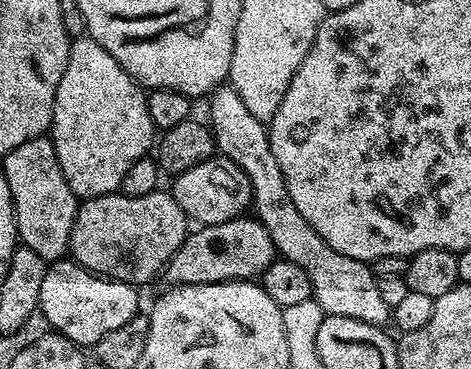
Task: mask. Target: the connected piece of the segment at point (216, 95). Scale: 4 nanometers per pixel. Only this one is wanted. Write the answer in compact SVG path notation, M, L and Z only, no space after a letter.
M223 83L209 94L210 118L208 124L214 134L214 143L221 156L232 159L244 175L248 175L252 187L253 216L272 235L272 243L279 258L296 263L296 267L304 267L310 280L310 292L313 304L318 305L323 314L344 315L348 319L360 319L360 323L372 323L385 326L391 320L392 310L380 296L378 278L367 262L357 261L348 255L340 255L312 231L312 227L296 211L292 203L292 195L288 195L288 187L284 183L284 171L280 171L280 163L276 163L276 155L272 155L272 143L267 126L248 107L244 107L244 99L236 95L236 91Z

